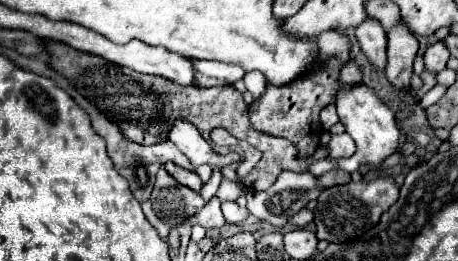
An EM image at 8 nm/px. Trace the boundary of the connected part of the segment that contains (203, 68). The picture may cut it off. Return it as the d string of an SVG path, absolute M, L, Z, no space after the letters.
M193 61L197 71L197 85L199 87L215 87L215 85L233 85L235 81L243 79L245 71L239 65L217 63L217 61Z

